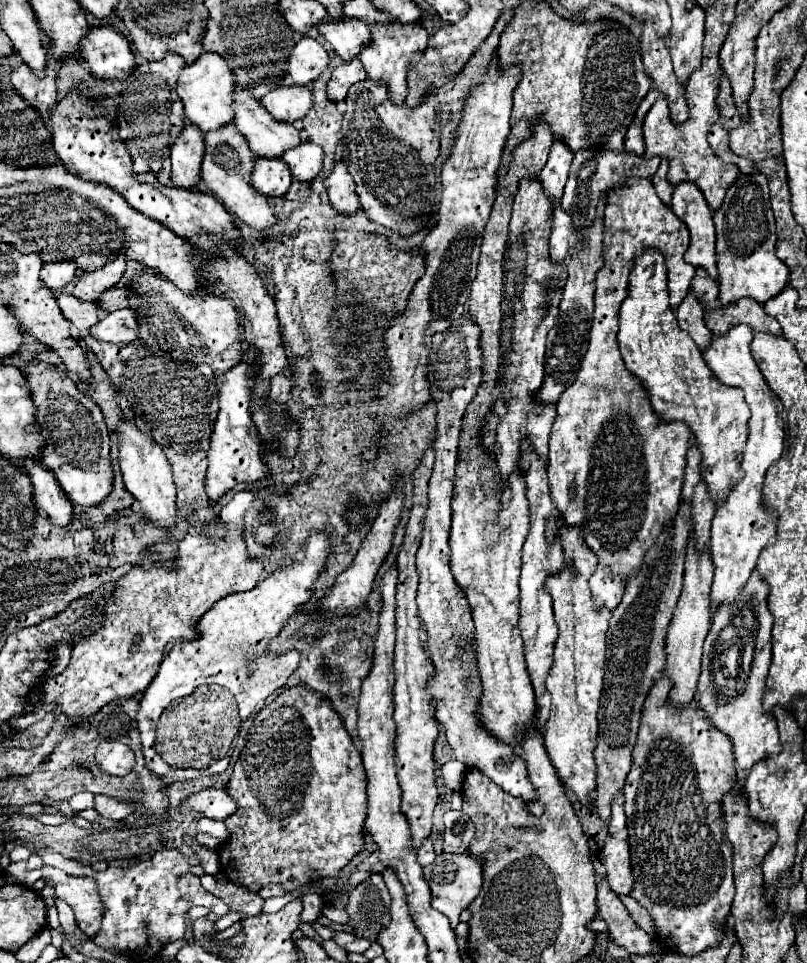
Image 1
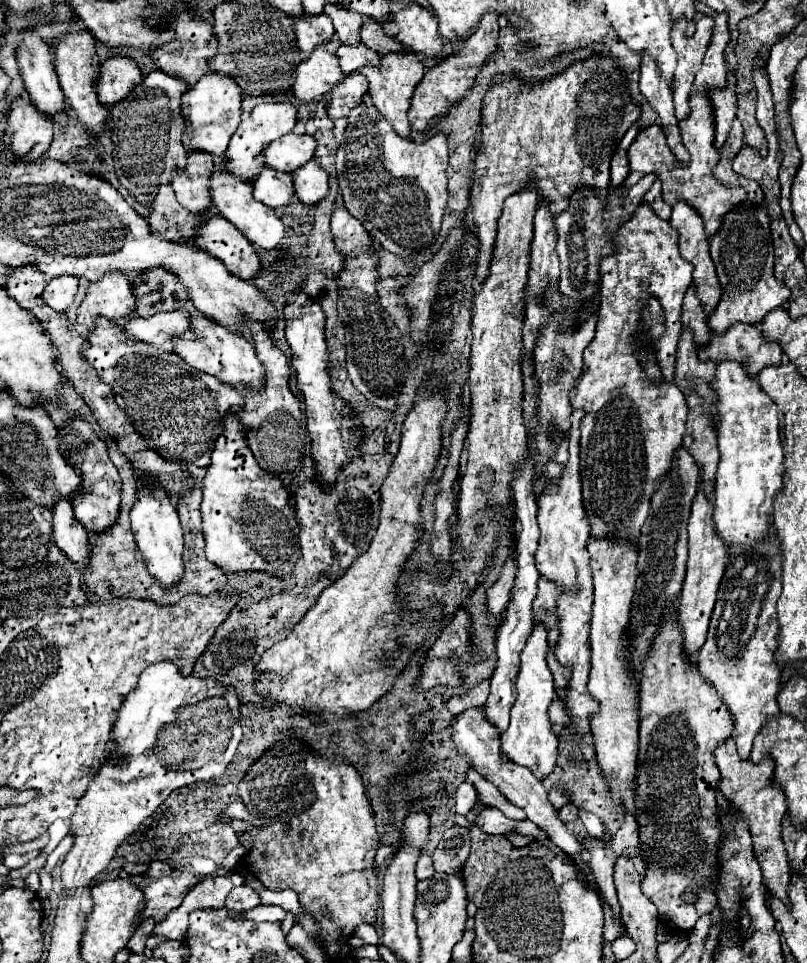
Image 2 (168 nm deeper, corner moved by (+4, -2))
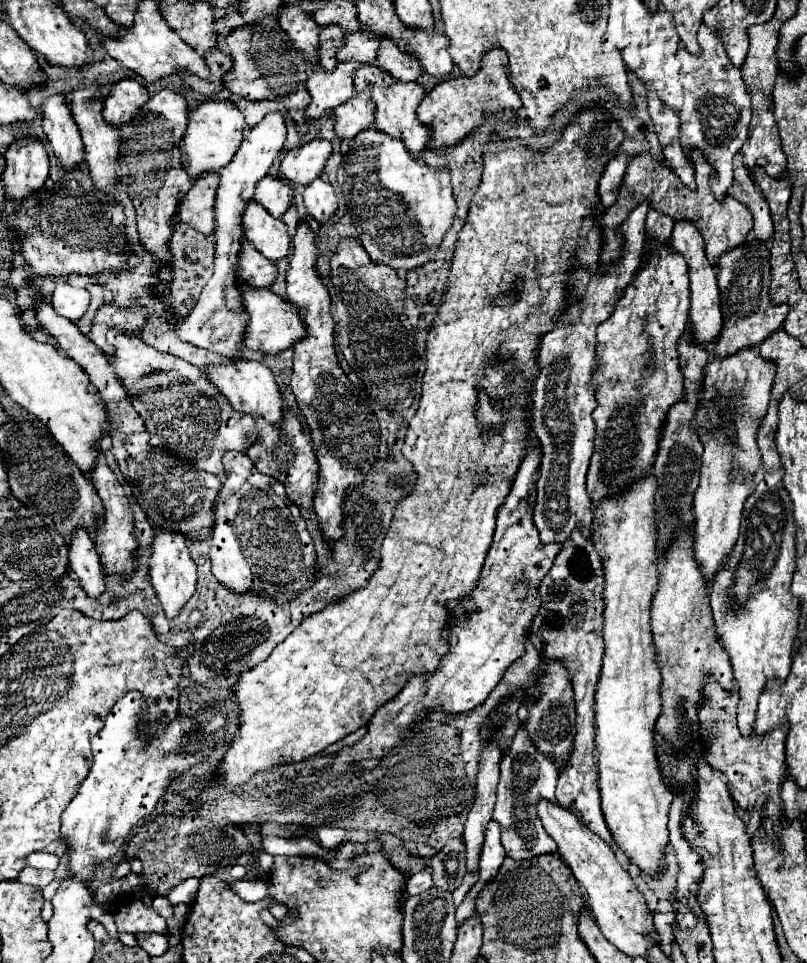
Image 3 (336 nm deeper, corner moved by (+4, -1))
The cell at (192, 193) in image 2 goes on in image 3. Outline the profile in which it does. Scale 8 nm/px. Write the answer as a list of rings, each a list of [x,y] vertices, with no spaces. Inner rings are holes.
[[[207,171],[193,181],[193,187],[179,205],[179,219],[193,225],[203,235],[211,235],[215,229],[215,191],[219,175]]]

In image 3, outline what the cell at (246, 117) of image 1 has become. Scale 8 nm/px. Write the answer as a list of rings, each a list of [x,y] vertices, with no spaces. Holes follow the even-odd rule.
[[[313,139],[301,147],[295,147],[285,153],[281,159],[279,171],[285,179],[307,185],[311,179],[317,179],[323,173],[323,167],[333,153],[333,147],[325,139]]]

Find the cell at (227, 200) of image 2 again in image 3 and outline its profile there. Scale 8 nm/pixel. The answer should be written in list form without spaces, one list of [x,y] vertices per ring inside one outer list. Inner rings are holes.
[[[247,201],[241,225],[245,237],[257,247],[263,257],[277,261],[289,253],[291,237],[287,235],[287,225],[281,219],[275,219],[257,201]]]

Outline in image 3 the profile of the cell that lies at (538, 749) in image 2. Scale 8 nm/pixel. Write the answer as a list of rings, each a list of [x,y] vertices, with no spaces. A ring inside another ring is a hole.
[[[525,697],[525,701],[519,707],[517,715],[521,719],[521,727],[517,729],[517,733],[501,761],[501,779],[499,779],[499,787],[497,787],[497,803],[495,803],[495,813],[493,813],[493,819],[501,825],[501,843],[505,847],[505,853],[517,861],[557,851],[557,845],[545,833],[541,821],[537,819],[537,811],[533,807],[533,803],[537,803],[537,799],[555,801],[557,765],[553,763],[553,759],[549,755],[543,755],[529,739],[525,723],[529,719],[531,705],[533,705],[533,697]]]

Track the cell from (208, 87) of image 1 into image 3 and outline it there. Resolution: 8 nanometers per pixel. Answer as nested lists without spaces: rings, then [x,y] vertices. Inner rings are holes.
[[[229,99],[225,101],[201,101],[195,109],[189,111],[189,125],[185,131],[185,137],[181,141],[181,155],[183,155],[183,167],[189,173],[191,179],[195,175],[201,175],[205,171],[219,171],[233,159],[233,151],[237,151],[237,143],[243,139],[245,129],[245,117],[243,111],[237,109],[235,103]]]

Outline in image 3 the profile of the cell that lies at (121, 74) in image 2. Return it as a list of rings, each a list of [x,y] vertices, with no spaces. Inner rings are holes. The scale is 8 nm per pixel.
[[[121,79],[113,83],[109,97],[103,105],[103,119],[113,125],[123,125],[131,121],[141,105],[149,99],[147,89],[135,79]]]

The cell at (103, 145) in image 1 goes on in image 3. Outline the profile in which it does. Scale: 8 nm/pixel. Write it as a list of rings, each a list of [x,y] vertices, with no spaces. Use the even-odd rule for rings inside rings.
[[[245,239],[241,243],[239,251],[239,263],[237,263],[237,277],[243,279],[251,287],[269,287],[277,277],[277,267],[269,259],[265,259],[253,243]]]

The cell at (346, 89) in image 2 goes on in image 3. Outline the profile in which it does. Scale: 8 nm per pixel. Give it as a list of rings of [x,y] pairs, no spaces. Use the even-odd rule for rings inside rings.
[[[365,87],[361,93],[353,95],[341,107],[335,107],[335,133],[341,139],[353,139],[361,129],[367,129],[373,123],[375,103],[371,101],[371,91]]]

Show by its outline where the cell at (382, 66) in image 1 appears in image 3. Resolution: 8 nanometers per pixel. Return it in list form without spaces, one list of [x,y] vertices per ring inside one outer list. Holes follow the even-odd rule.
[[[393,79],[393,83],[389,87],[371,85],[371,95],[373,95],[373,103],[377,105],[375,127],[385,131],[391,137],[401,139],[411,155],[421,157],[421,151],[427,147],[427,141],[429,141],[429,129],[417,119],[415,109],[419,107],[421,99],[425,97],[425,89],[417,81],[403,83],[401,79]]]

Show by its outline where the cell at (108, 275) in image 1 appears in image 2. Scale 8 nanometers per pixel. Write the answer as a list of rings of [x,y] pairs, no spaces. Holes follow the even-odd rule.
[[[107,272],[101,280],[91,282],[87,296],[77,312],[77,322],[93,330],[99,316],[109,320],[131,318],[135,310],[135,294],[123,272]]]

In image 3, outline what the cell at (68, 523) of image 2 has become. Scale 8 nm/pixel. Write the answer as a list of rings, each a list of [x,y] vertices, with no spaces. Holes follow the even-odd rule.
[[[77,527],[71,535],[69,543],[69,567],[77,575],[81,587],[91,595],[97,597],[105,591],[103,581],[103,567],[99,561],[99,555],[93,547],[93,541],[89,533],[81,527]]]

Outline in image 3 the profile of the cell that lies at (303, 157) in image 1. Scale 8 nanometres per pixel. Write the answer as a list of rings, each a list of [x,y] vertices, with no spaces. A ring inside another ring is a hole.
[[[317,177],[309,183],[309,187],[305,187],[303,203],[305,203],[307,213],[319,223],[329,221],[337,211],[335,191],[325,177]]]

